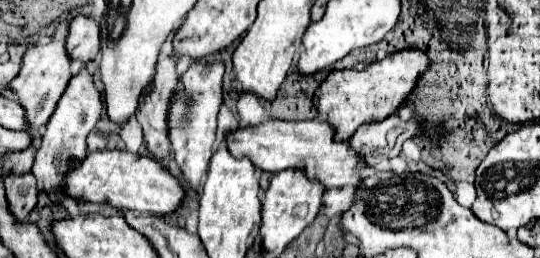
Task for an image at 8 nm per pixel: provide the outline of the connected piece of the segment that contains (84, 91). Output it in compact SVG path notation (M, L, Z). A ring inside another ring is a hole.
M84 65L78 75L74 75L70 79L70 85L66 87L66 93L62 95L62 99L58 101L56 111L52 113L50 121L46 123L46 131L42 137L42 145L38 149L38 153L34 155L34 165L32 165L32 173L36 175L38 181L42 181L42 191L52 199L52 203L62 205L66 199L72 199L64 187L62 181L68 173L68 169L72 169L70 163L74 161L82 161L86 157L86 137L88 133L96 127L100 113L102 113L102 93L94 83L96 73Z

